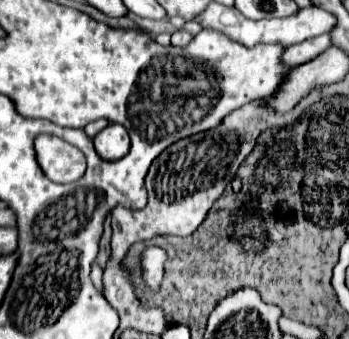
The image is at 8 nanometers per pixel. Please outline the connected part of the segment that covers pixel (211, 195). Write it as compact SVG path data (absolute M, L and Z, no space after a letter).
M312 90L304 96L290 112L278 114L272 108L266 108L268 98L254 100L232 114L228 114L220 126L214 130L182 138L176 144L168 146L150 166L146 174L146 192L148 204L142 210L126 210L116 206L112 210L112 242L110 242L110 260L106 268L122 268L128 248L134 242L144 242L154 236L190 236L206 218L212 204L222 196L228 180L236 176L242 160L254 150L256 138L270 126L286 126L296 122L300 114L314 102L322 98L322 90Z

